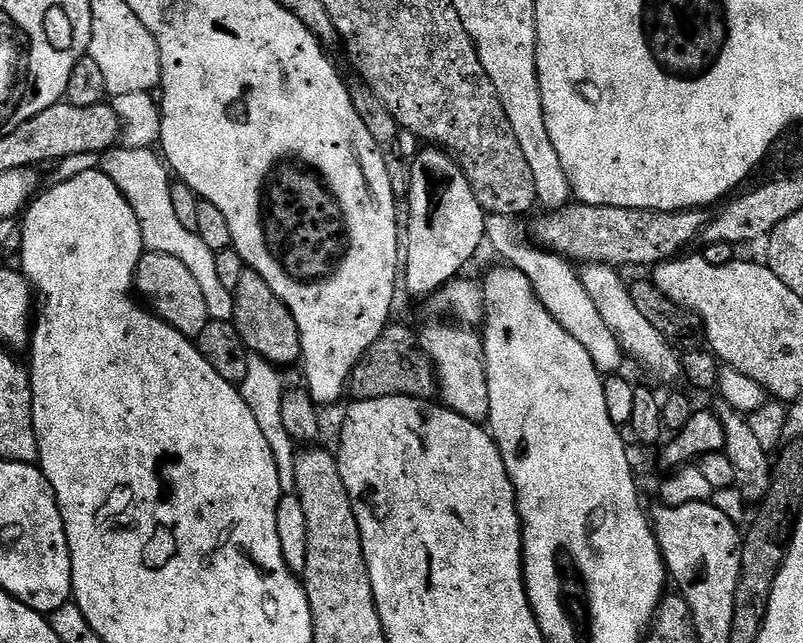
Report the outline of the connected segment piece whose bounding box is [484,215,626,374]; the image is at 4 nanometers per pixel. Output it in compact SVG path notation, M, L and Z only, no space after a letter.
M489 215L484 221L484 234L487 247L492 247L501 256L505 265L517 268L530 282L534 294L546 306L546 310L570 334L570 338L582 342L586 354L594 358L594 366L601 374L616 374L626 363L626 357L618 338L602 322L602 314L598 314L598 306L594 306L594 298L586 294L586 286L582 286L580 273L564 257L549 252L547 248L541 248L535 243L523 244L524 236L515 219L510 216Z

